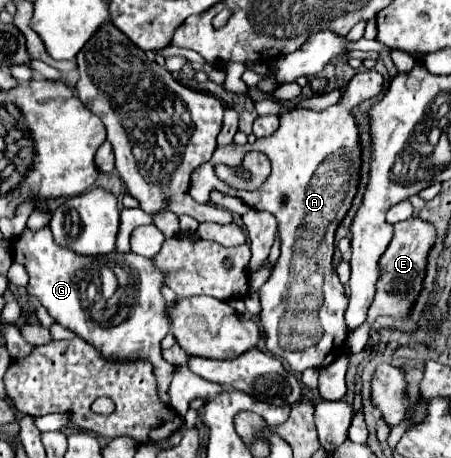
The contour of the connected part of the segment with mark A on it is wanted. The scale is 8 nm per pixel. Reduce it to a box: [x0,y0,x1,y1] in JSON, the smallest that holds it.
[189,69,383,373]

